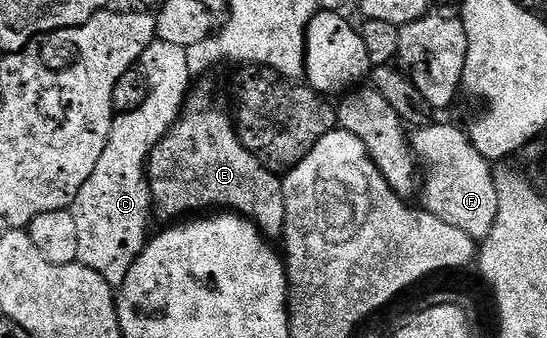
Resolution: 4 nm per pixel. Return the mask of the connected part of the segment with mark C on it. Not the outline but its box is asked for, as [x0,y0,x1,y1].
[72,39,192,287]

